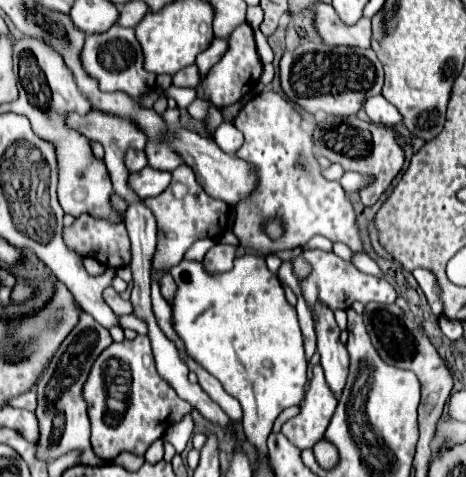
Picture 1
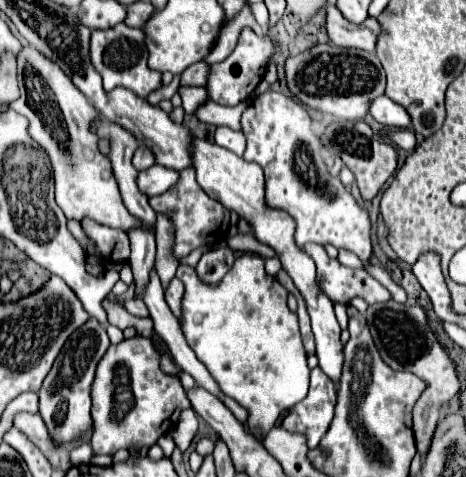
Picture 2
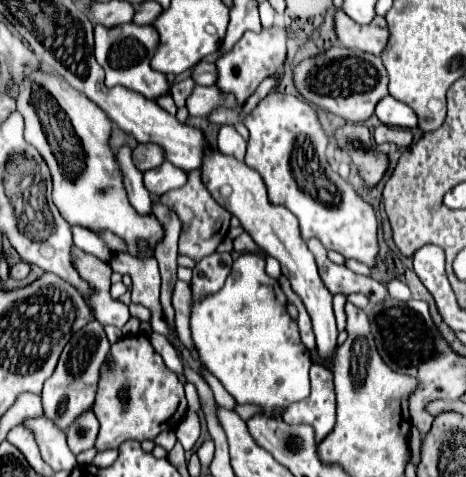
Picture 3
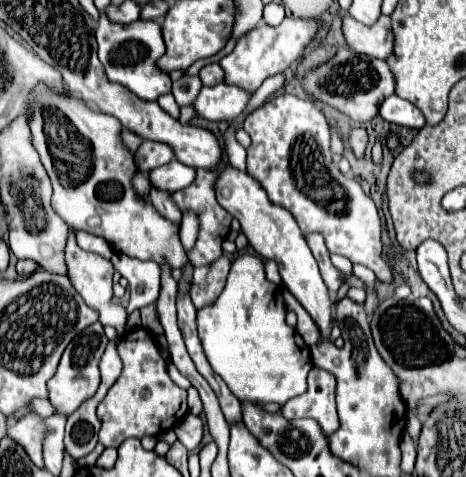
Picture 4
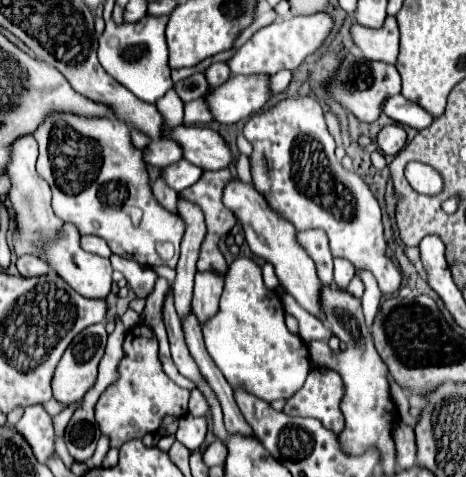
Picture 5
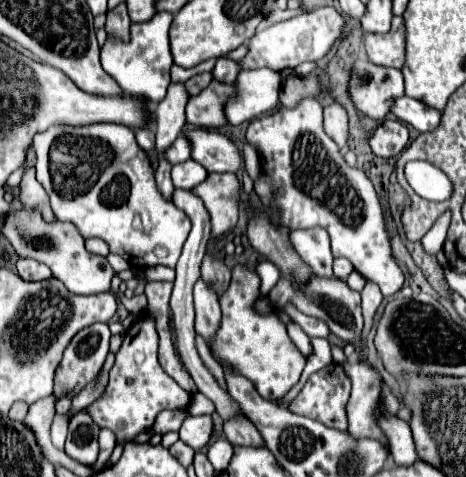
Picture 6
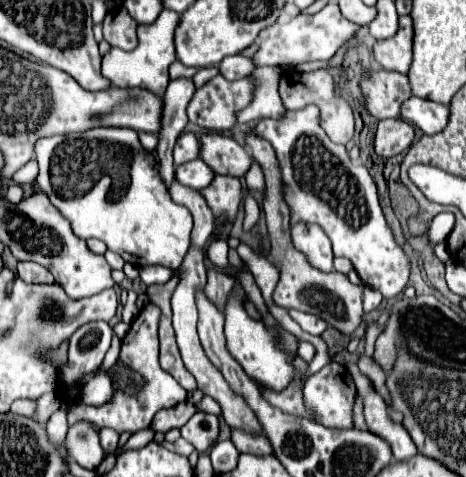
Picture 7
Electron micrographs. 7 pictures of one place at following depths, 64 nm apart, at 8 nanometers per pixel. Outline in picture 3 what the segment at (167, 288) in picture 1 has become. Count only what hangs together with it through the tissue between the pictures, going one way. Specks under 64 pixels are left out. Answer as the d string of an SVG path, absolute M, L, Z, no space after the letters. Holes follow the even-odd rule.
M176 280L174 284L174 290L172 290L172 306L174 306L174 320L176 320L176 330L180 334L180 340L192 350L192 354L198 358L196 354L196 348L192 344L192 338L190 338L190 302L192 302L192 292L190 292L190 286L182 280Z

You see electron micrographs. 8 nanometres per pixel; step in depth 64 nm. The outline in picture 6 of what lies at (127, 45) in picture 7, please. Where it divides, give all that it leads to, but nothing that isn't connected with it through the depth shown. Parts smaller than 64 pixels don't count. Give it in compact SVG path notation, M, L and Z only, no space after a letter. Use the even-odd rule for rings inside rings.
M120 2L112 12L108 12L106 16L106 32L116 36L116 38L124 38L128 40L128 28L130 28L130 18L128 12L124 8L126 2Z

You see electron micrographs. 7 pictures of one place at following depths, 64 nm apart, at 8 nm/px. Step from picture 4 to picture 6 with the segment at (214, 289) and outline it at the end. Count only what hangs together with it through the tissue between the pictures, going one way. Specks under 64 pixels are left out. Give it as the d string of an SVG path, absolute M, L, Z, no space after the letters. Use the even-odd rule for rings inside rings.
M202 278L194 286L194 308L196 308L196 332L202 334L206 342L210 342L220 324L220 304L216 290Z

